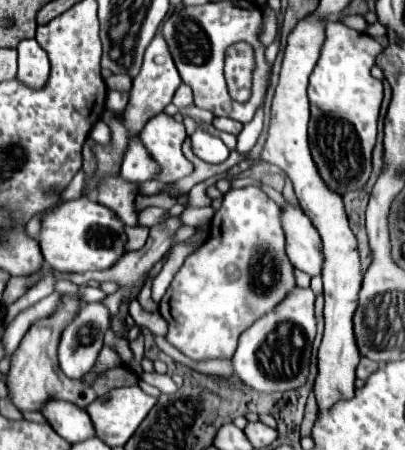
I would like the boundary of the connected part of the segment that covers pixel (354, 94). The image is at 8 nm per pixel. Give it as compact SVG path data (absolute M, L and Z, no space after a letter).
M325 21L325 41L309 77L309 149L325 185L335 193L363 189L371 175L371 153L377 139L377 119L383 101L383 83L371 75L381 45L367 33Z

